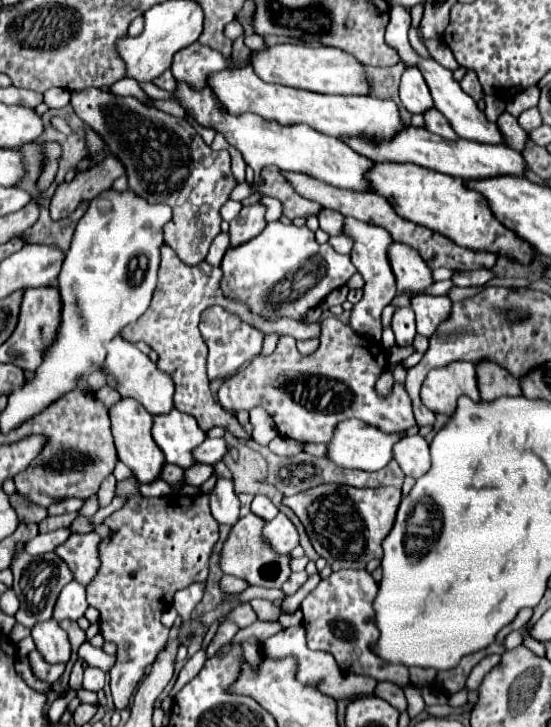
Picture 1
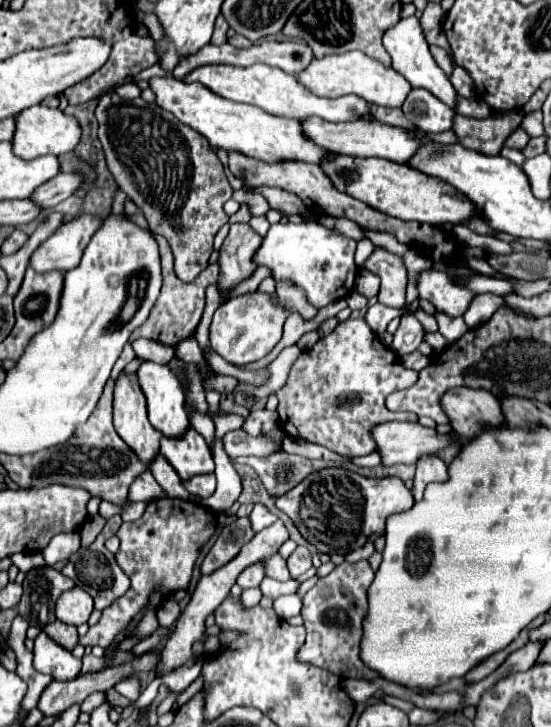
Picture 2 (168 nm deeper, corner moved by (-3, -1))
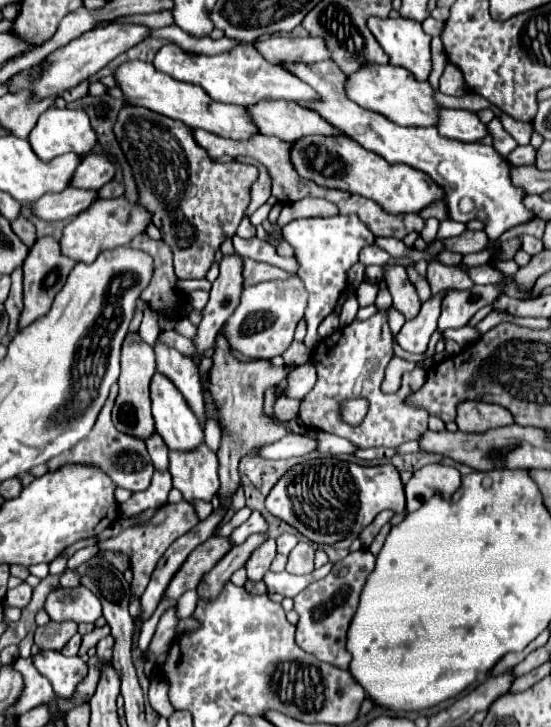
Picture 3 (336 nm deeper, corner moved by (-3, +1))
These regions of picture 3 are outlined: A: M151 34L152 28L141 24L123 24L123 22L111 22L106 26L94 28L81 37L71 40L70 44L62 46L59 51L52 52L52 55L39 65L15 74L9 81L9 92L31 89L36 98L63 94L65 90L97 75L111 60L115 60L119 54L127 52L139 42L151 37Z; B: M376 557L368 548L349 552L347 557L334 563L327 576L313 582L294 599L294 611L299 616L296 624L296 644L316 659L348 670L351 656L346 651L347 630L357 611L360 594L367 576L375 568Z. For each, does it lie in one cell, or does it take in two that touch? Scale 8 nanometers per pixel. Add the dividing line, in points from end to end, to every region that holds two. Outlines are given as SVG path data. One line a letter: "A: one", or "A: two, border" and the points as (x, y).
A: one
B: one

